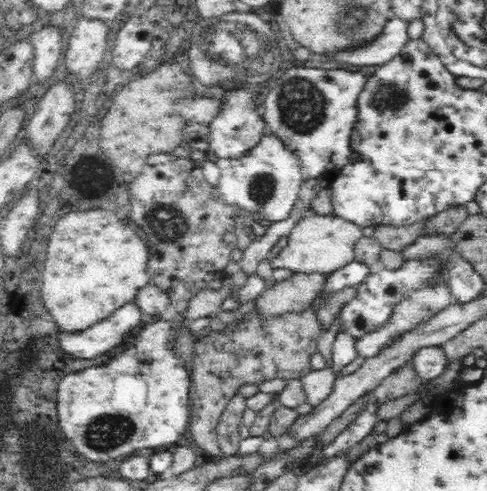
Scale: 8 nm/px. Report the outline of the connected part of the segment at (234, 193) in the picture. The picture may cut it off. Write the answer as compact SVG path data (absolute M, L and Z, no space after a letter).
M268 134L254 149L241 158L216 160L219 178L217 196L237 211L259 213L271 223L281 223L298 207L299 191L303 180L299 159L275 136Z

